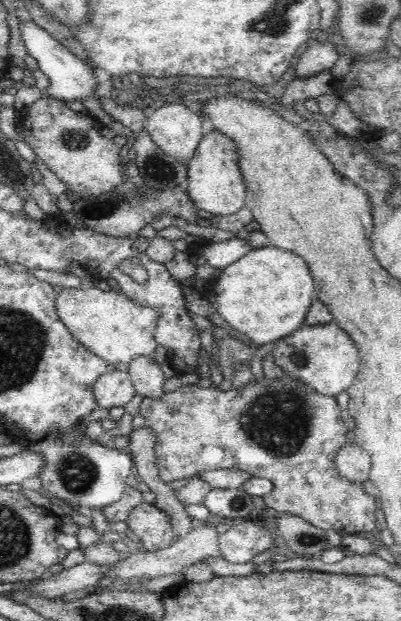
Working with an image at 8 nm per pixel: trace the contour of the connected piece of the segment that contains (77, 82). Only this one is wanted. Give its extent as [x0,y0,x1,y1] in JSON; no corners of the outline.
[20,20,103,101]

